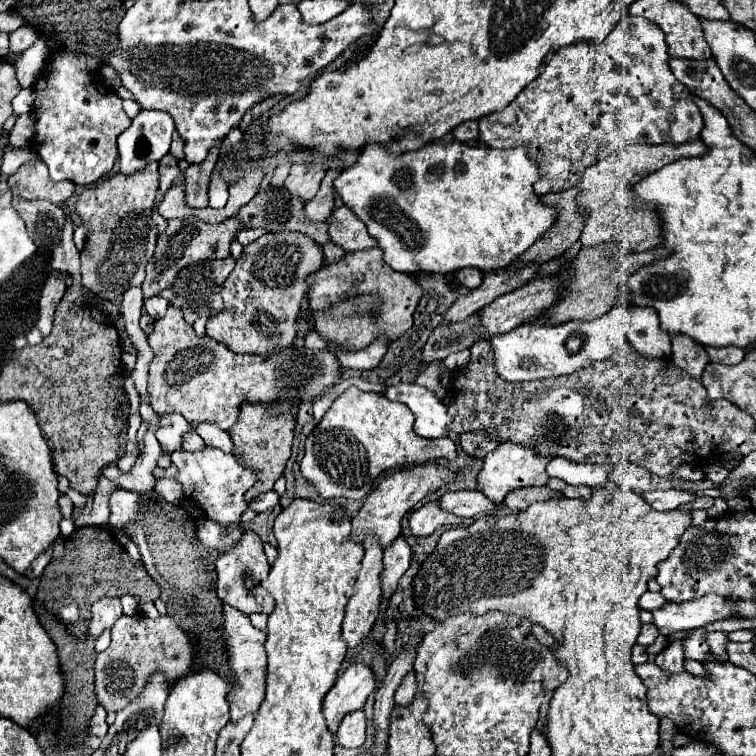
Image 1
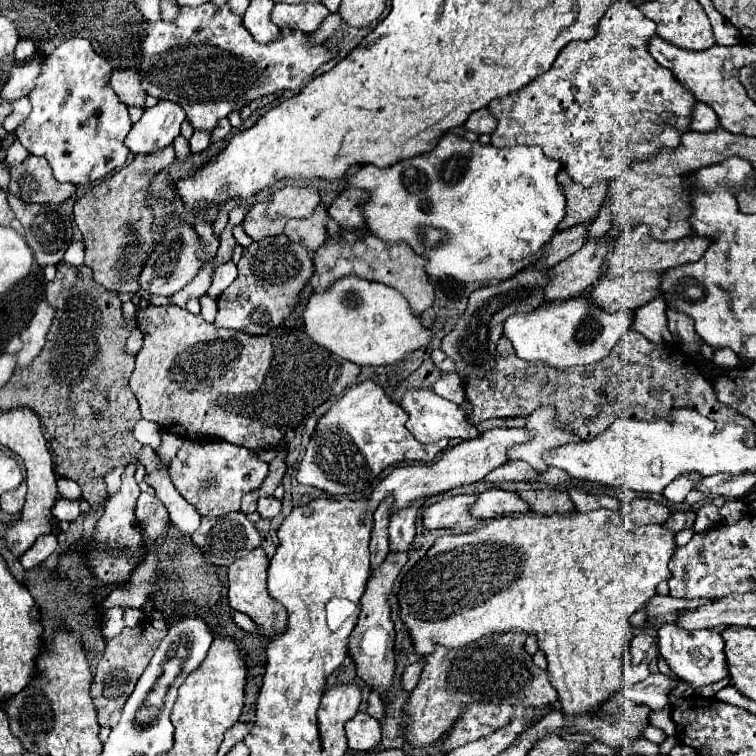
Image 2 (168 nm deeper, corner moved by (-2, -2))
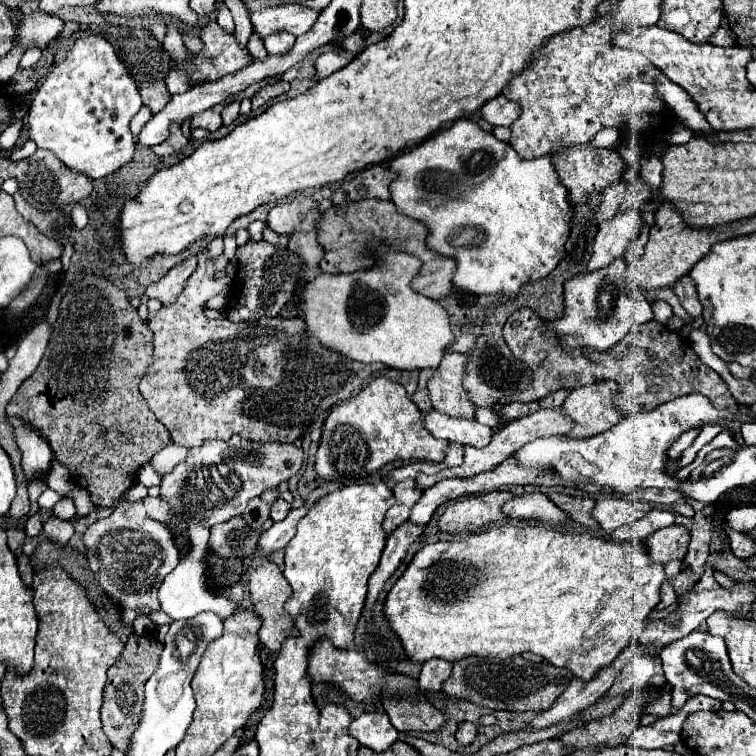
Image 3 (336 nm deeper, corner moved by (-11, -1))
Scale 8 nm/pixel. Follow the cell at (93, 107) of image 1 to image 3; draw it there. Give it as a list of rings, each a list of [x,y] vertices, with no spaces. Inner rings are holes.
[[[83,37],[77,39],[69,49],[65,61],[61,61],[35,91],[27,123],[29,123],[29,139],[37,143],[39,149],[51,151],[61,163],[65,163],[71,171],[87,175],[91,181],[101,179],[105,175],[115,173],[123,165],[133,159],[135,153],[135,137],[129,131],[131,117],[141,109],[141,97],[135,81],[131,79],[125,65],[119,61],[113,45],[103,37]]]

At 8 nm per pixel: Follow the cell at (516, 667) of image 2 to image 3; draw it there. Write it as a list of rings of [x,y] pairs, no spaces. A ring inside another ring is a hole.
[[[521,655],[499,659],[499,657],[465,657],[453,661],[453,673],[443,683],[441,693],[457,699],[471,701],[479,707],[501,709],[501,711],[545,711],[555,699],[567,689],[573,675],[569,669],[555,669],[549,663],[531,663]]]

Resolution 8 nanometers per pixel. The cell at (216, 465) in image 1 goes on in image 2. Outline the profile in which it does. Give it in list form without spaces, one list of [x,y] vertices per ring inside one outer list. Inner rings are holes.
[[[186,440],[172,460],[168,474],[182,498],[190,502],[198,514],[216,518],[240,510],[240,498],[260,488],[268,474],[268,464],[252,450],[222,440]]]

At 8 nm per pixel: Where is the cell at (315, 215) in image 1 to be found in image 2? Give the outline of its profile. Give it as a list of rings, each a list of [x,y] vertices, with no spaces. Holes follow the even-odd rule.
[[[318,206],[316,212],[312,214],[312,218],[306,218],[306,220],[288,220],[286,228],[284,228],[284,234],[292,242],[298,242],[306,250],[314,252],[326,240],[326,216],[328,216],[326,208]]]

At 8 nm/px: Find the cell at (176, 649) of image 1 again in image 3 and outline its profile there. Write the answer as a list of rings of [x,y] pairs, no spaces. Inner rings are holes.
[[[151,631],[143,635],[131,633],[125,643],[123,653],[117,657],[113,667],[109,667],[107,671],[107,683],[103,689],[101,723],[113,747],[119,747],[121,751],[127,749],[127,741],[139,723],[139,713],[143,705],[143,687],[145,687],[145,681],[155,673],[161,651],[163,651],[163,643],[157,639],[155,633]]]

